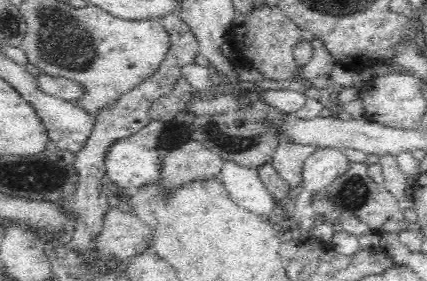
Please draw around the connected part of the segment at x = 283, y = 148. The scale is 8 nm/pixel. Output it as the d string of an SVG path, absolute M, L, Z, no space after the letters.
M281 136L277 150L271 160L275 170L289 186L302 184L305 159L318 149L314 144L303 144Z

